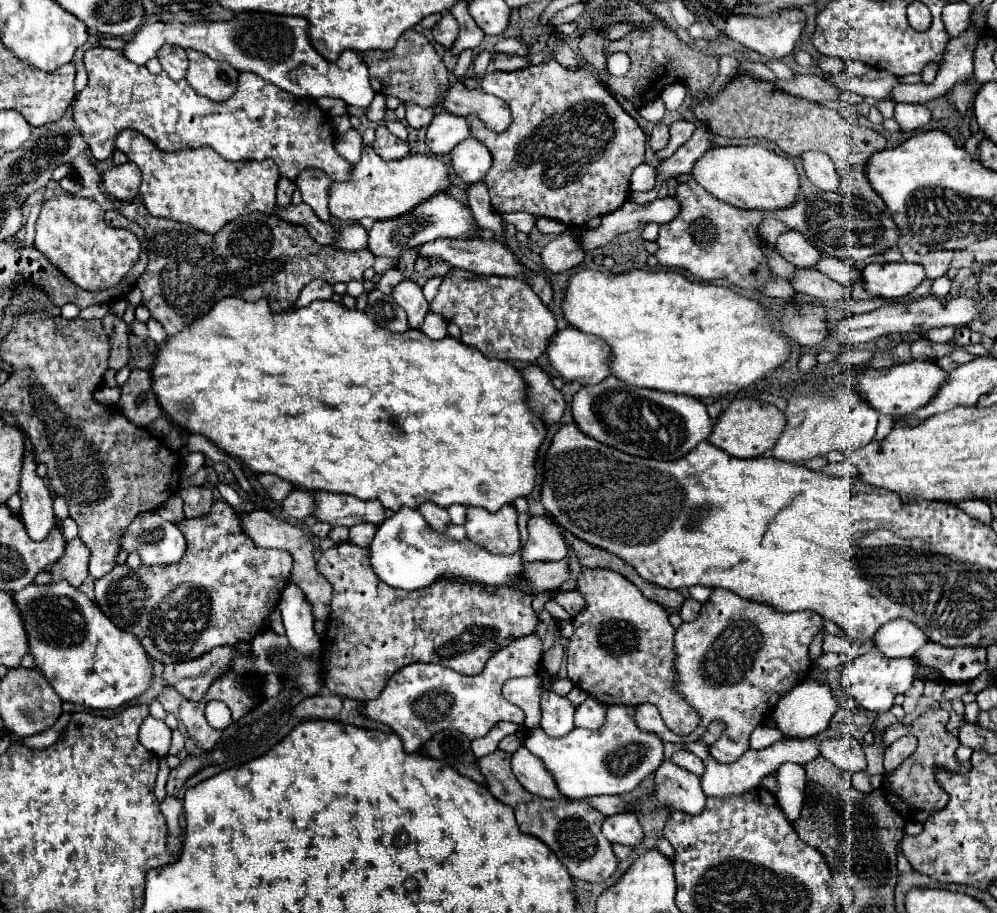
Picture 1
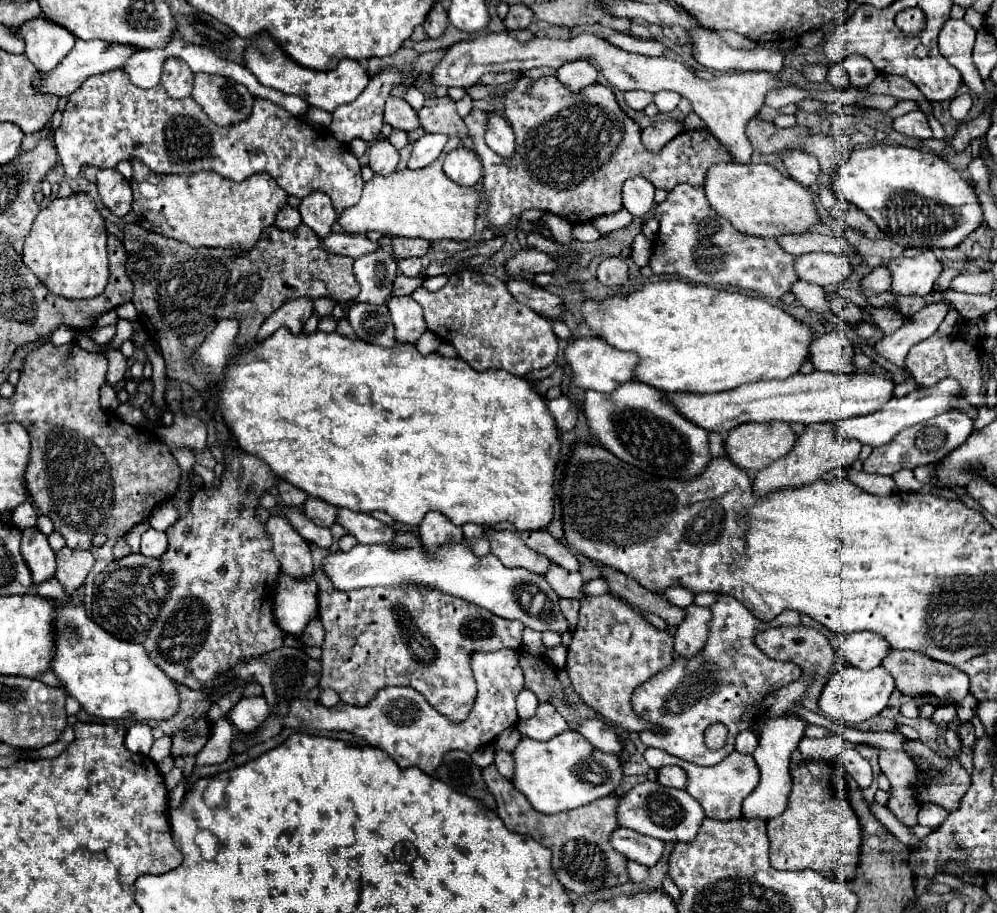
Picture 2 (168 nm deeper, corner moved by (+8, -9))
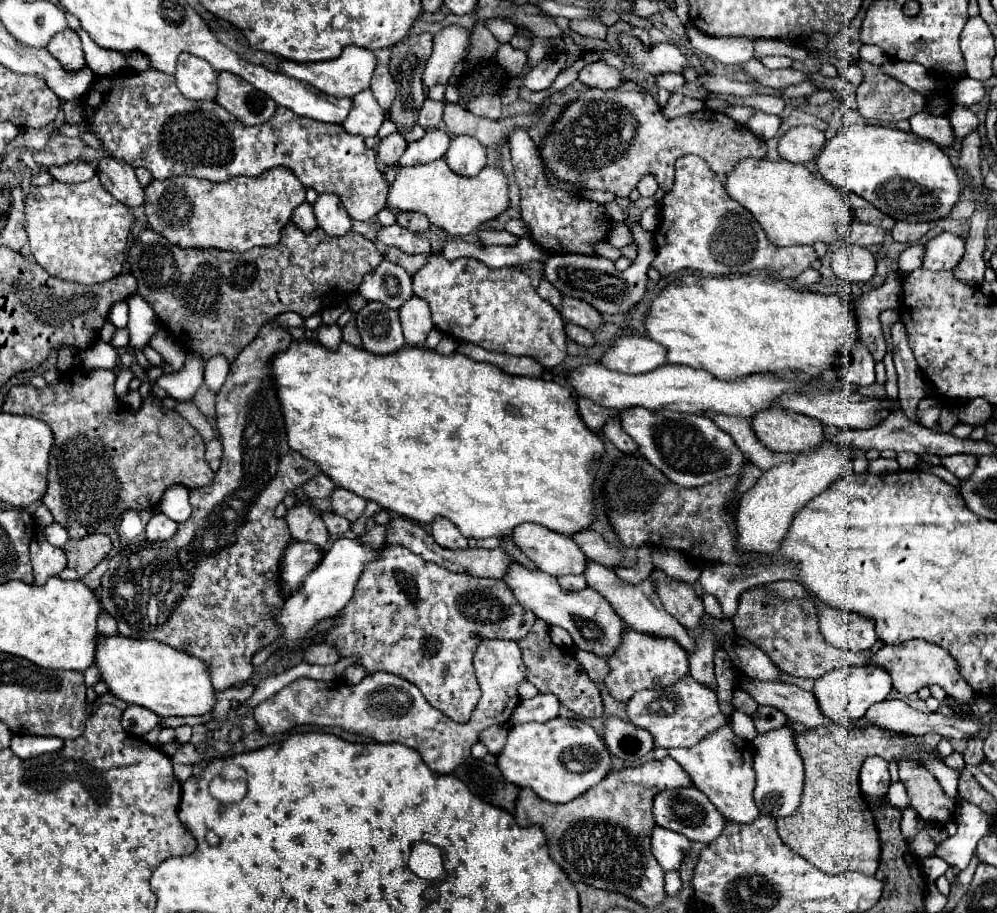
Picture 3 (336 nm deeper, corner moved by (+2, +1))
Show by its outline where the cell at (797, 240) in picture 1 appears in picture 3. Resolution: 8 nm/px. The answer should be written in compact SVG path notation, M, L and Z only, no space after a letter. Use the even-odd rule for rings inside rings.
M848 244L834 252L832 268L844 280L868 282L876 274L876 256L868 248Z

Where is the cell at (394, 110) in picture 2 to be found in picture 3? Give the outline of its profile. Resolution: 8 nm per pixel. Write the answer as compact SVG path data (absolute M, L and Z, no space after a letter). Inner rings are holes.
M378 64L378 66L376 66L376 72L374 72L374 76L372 76L370 90L372 90L374 98L378 100L378 104L380 104L384 110L390 110L390 104L392 104L394 92L396 92L396 84L394 84L394 80L392 80L386 64Z

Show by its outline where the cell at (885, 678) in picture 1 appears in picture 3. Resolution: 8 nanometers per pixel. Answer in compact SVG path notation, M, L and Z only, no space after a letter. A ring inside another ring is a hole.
M850 666L850 668L838 668L832 672L826 672L824 676L816 678L812 692L826 718L830 718L842 726L850 726L850 724L854 724L854 720L860 720L872 704L886 700L890 690L892 690L890 674L882 672L882 668Z

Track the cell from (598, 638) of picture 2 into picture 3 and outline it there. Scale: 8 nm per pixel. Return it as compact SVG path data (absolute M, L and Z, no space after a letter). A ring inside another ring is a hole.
M632 628L624 632L622 646L608 658L608 664L610 674L606 678L606 686L620 702L628 702L638 690L644 688L666 688L690 672L688 656L682 648L678 648L678 644L674 644L674 640L654 640L654 636L642 636Z

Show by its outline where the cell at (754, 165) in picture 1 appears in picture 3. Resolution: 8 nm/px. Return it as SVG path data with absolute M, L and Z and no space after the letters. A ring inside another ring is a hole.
M746 158L736 164L728 174L726 192L742 204L764 228L768 240L776 246L794 244L836 244L850 236L854 212L846 202L842 190L818 178L802 164L792 164L786 160L756 160Z

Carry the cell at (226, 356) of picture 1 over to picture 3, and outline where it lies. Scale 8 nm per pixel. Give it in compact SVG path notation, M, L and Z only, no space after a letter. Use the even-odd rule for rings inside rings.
M308 340L300 342L300 346L298 342L292 342L292 346L286 352L274 358L272 370L274 370L274 378L278 386L280 404L284 410L290 448L300 452L308 460L316 460L322 472L332 476L332 480L338 486L366 500L372 500L390 512L398 512L400 516L420 522L420 524L432 524L436 516L444 516L450 522L454 522L466 538L476 538L476 540L490 538L490 536L510 538L514 528L522 522L538 522L546 528L552 528L554 532L570 536L570 534L586 530L594 520L595 478L590 468L596 458L606 454L606 448L600 436L594 434L584 424L584 420L580 420L578 404L570 388L566 386L560 386L556 382L546 382L542 378L510 376L492 364L470 360L458 352L450 356L442 356L428 348L404 346L390 356L374 356L366 352L364 348L354 348L346 342L340 344L338 352L330 352L322 348L320 344L314 344Z

